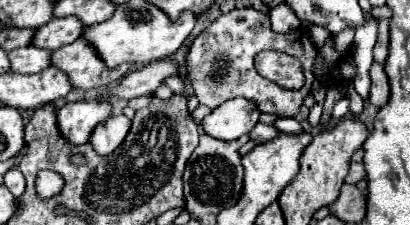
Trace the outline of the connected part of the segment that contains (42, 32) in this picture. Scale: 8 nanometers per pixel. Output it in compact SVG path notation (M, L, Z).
M76 16L54 18L36 30L36 34L32 36L32 46L44 48L44 50L56 50L60 46L72 44L74 40L78 40L82 30L84 26L80 24L80 20L76 20Z

